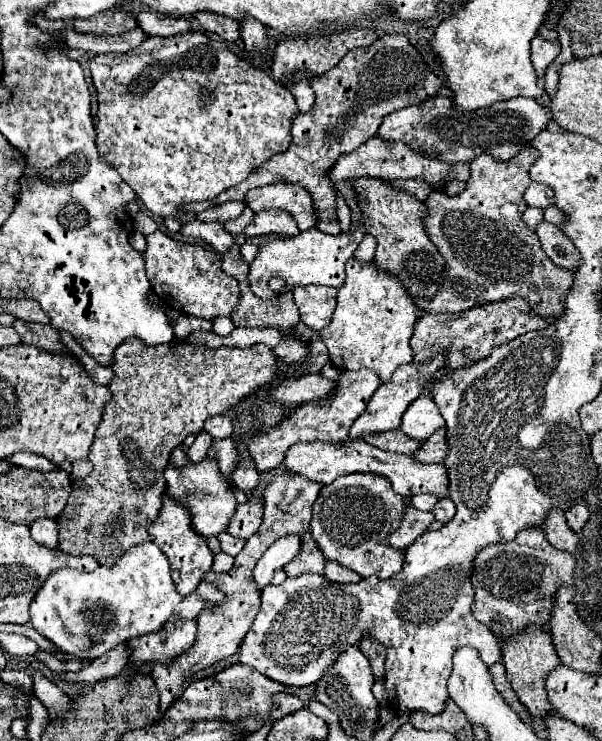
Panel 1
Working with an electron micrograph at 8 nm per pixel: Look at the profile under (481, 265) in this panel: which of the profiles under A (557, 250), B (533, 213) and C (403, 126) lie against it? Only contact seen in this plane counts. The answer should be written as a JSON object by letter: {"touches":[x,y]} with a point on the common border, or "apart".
{"A":{"touches":[548,256]},"B":{"touches":[524,221]},"C":{"touches":[497,158]}}

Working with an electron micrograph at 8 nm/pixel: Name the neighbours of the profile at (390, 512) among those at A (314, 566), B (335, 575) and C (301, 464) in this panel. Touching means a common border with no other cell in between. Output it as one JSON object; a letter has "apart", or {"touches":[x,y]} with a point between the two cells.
{"A":{"touches":[318,546]},"B":{"touches":[346,567]},"C":{"touches":[372,473]}}

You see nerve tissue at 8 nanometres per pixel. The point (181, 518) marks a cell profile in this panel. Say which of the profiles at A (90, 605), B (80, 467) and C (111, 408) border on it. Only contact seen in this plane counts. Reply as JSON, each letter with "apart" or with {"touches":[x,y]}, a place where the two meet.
{"A":{"touches":[170,573]},"B":"apart","C":{"touches":[154,517]}}

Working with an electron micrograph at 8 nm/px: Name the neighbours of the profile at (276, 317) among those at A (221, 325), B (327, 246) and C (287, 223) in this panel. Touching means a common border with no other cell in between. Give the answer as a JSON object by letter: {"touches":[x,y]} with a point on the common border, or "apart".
{"A":{"touches":[232,321]},"B":{"touches":[258,296]},"C":"apart"}

